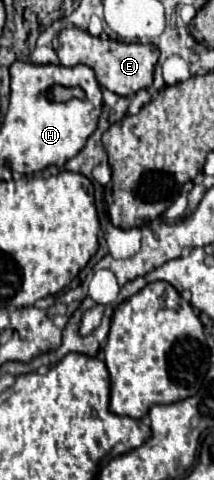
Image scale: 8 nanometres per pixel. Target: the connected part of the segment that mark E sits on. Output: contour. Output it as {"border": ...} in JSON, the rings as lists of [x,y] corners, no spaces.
{"border":[[[66,27],[58,35],[60,47],[58,47],[58,57],[60,63],[66,67],[84,63],[94,69],[96,79],[102,87],[110,89],[116,95],[132,97],[140,89],[146,89],[152,85],[152,73],[154,65],[158,63],[158,49],[142,43],[120,43],[112,39],[100,39],[92,37],[88,31],[82,31],[78,27]]]}

